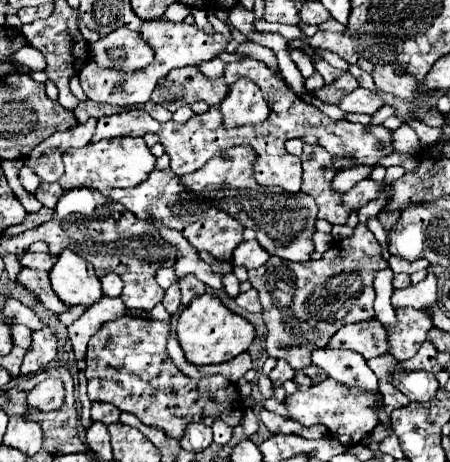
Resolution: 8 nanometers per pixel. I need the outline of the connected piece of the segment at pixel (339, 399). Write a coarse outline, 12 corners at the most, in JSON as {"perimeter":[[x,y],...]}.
{"perimeter":[[332,378],[294,392],[286,410],[344,446],[376,426],[374,394]]}

